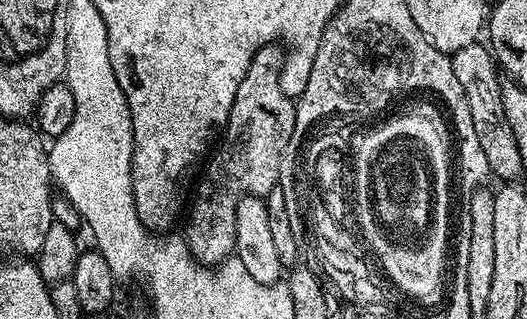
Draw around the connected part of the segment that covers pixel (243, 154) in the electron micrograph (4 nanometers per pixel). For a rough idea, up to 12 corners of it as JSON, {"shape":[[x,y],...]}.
{"shape":[[285,50],[252,54],[182,233],[233,256],[236,208],[267,198],[296,124]]}

